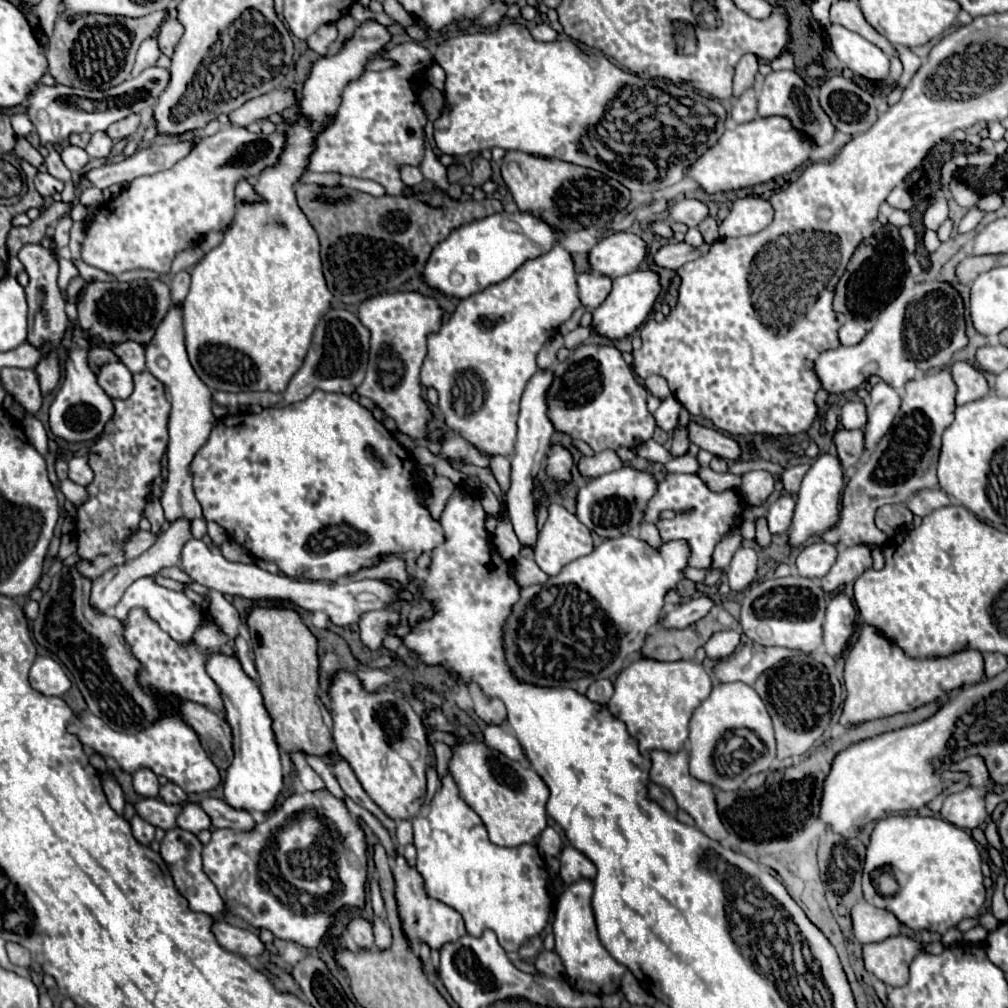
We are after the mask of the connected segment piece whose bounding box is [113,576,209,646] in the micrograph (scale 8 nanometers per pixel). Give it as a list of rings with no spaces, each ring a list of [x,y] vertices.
[[[153,576],[137,578],[131,586],[127,586],[127,590],[125,590],[125,594],[123,594],[123,598],[121,598],[121,602],[119,602],[119,604],[115,606],[115,610],[113,610],[113,616],[115,616],[117,620],[125,622],[127,616],[129,616],[129,612],[135,610],[135,608],[141,608],[153,622],[159,624],[161,630],[165,630],[165,632],[167,632],[175,642],[179,642],[181,646],[193,642],[195,632],[209,622],[209,614],[207,614],[201,606],[197,606],[193,600],[189,600],[189,598],[187,598],[185,594],[181,594],[181,592],[169,590],[169,588],[165,588],[165,586],[159,586]]]

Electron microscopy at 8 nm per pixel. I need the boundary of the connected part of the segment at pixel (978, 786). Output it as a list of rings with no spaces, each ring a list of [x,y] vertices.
[[[967,756],[957,762],[943,764],[937,768],[937,772],[963,772],[967,774],[967,788],[957,794],[949,794],[941,806],[941,816],[959,826],[959,828],[979,828],[987,820],[987,810],[985,810],[985,796],[993,792],[993,780],[991,774],[985,766],[983,756]]]

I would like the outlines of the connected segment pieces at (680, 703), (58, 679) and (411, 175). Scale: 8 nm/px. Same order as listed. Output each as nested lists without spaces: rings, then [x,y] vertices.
[[[653,658],[633,660],[615,680],[615,694],[607,704],[609,712],[627,724],[629,734],[639,742],[639,752],[677,752],[689,738],[689,720],[695,708],[709,696],[711,676],[695,660],[659,662]]]
[[[37,656],[37,660],[33,662],[29,672],[29,682],[35,690],[47,696],[63,696],[71,688],[71,682],[65,676],[63,668],[53,658],[45,656]]]
[[[403,166],[401,169],[401,179],[408,187],[414,187],[423,181],[424,177],[419,167]]]

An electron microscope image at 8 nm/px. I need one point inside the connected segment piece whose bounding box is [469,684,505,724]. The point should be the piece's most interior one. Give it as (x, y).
(490, 711)

